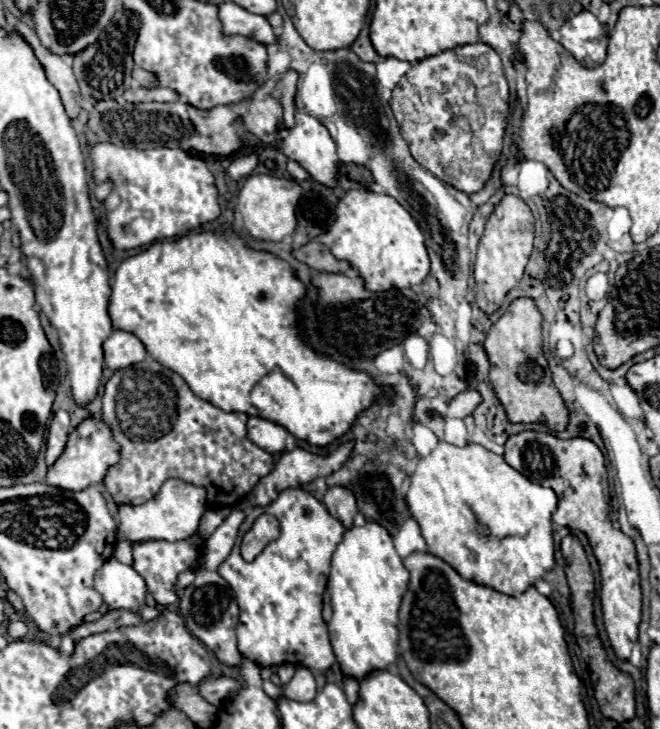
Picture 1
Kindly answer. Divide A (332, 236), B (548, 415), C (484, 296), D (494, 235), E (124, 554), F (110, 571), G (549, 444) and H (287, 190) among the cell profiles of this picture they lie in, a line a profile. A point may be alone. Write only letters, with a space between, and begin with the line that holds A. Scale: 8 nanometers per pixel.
A
B
C D
E
F
G
H

